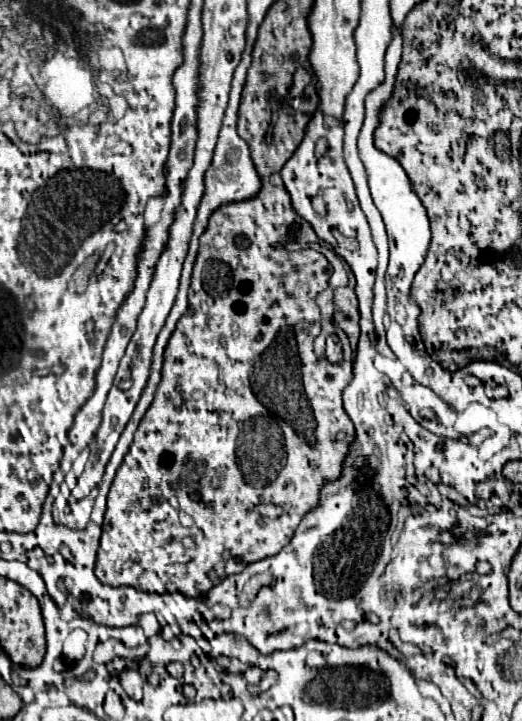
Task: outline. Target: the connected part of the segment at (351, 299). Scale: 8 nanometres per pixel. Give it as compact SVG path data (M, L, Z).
M351 278L353 290L345 288L335 288L335 324L345 330L345 334L351 340L351 348L357 348L359 342L359 306L357 306L357 296L355 296L355 284Z

